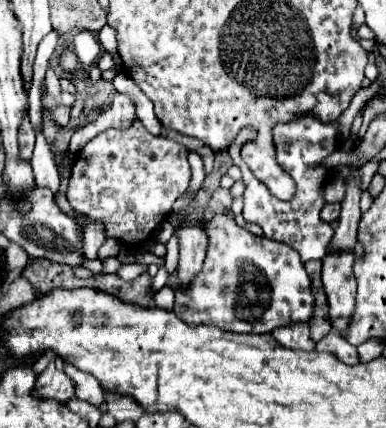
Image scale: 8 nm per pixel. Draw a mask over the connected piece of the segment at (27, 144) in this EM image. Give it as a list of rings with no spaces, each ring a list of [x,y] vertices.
[[[26,114],[20,125],[18,133],[18,142],[20,145],[20,157],[30,160],[35,146],[36,136],[29,120],[29,115]]]

